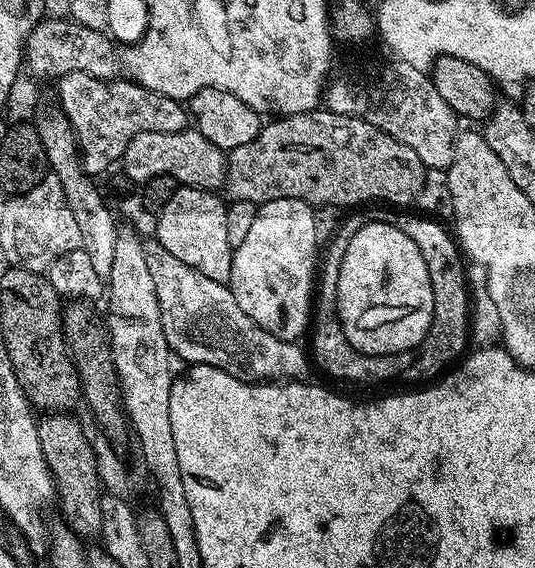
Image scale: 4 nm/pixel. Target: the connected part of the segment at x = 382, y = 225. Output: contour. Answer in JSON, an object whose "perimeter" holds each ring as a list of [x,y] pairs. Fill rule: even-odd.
{"perimeter":[[[368,220],[345,247],[337,275],[335,311],[345,331],[345,339],[365,355],[403,355],[418,350],[433,319],[433,283],[429,267],[425,267],[425,259],[421,257],[421,251],[417,251],[417,243],[413,243],[413,239],[390,220]]]}

